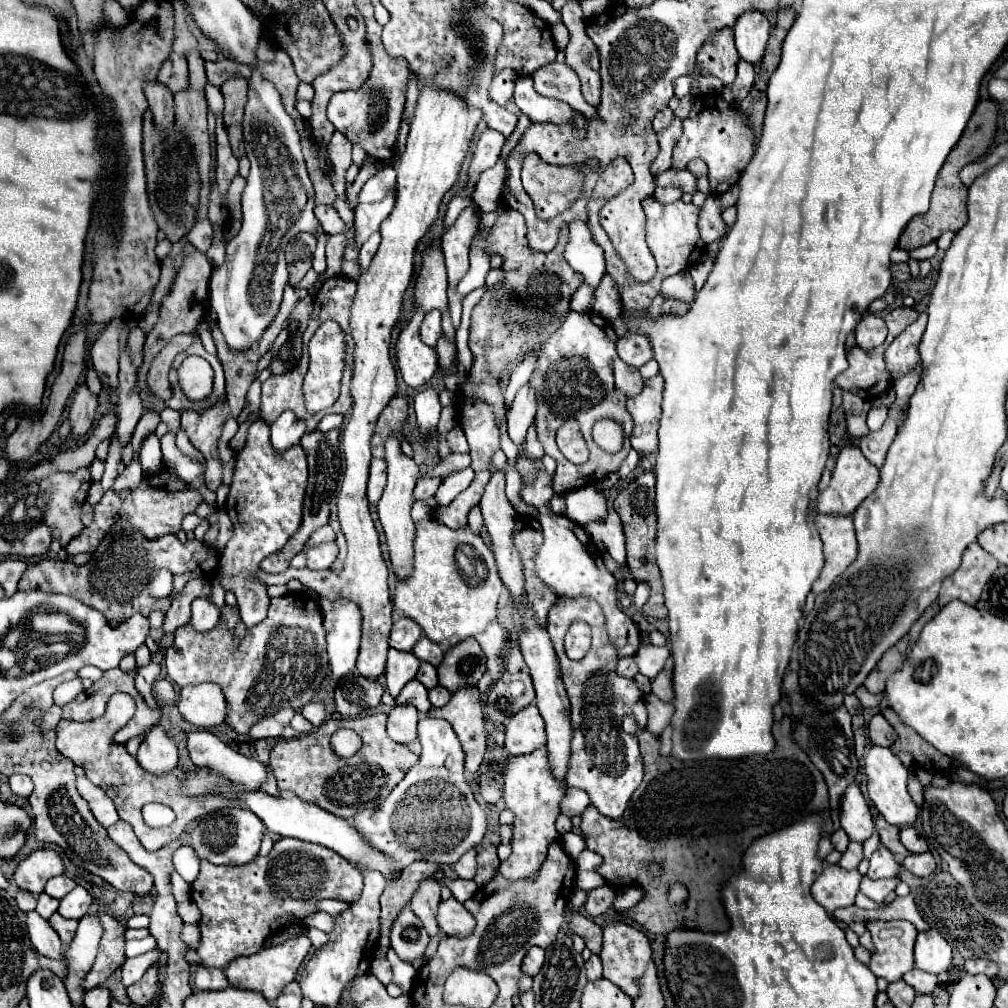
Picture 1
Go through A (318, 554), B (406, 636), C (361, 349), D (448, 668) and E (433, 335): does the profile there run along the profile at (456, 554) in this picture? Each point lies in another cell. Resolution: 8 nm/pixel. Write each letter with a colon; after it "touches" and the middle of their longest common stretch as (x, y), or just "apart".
A: apart
B: touches (415, 622)
C: touches (392, 603)
D: touches (459, 641)
E: apart

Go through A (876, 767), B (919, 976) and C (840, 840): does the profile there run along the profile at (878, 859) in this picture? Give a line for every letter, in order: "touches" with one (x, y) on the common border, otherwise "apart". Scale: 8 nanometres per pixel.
A: apart
B: apart
C: apart

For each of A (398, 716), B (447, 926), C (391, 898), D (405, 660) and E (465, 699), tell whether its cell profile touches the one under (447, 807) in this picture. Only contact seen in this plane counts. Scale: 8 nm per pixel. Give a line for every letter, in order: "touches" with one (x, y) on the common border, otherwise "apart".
A: touches (416, 727)
B: apart
C: touches (422, 860)
D: apart
E: touches (457, 738)

